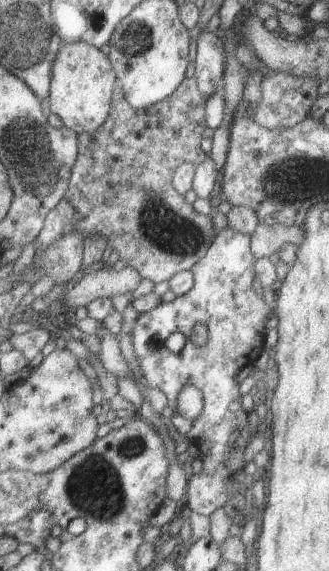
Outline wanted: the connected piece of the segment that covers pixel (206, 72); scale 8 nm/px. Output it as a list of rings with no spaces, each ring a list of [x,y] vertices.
[[[204,30],[197,39],[195,77],[198,79],[200,90],[208,97],[224,87],[223,70],[226,55],[222,42],[215,31]]]

